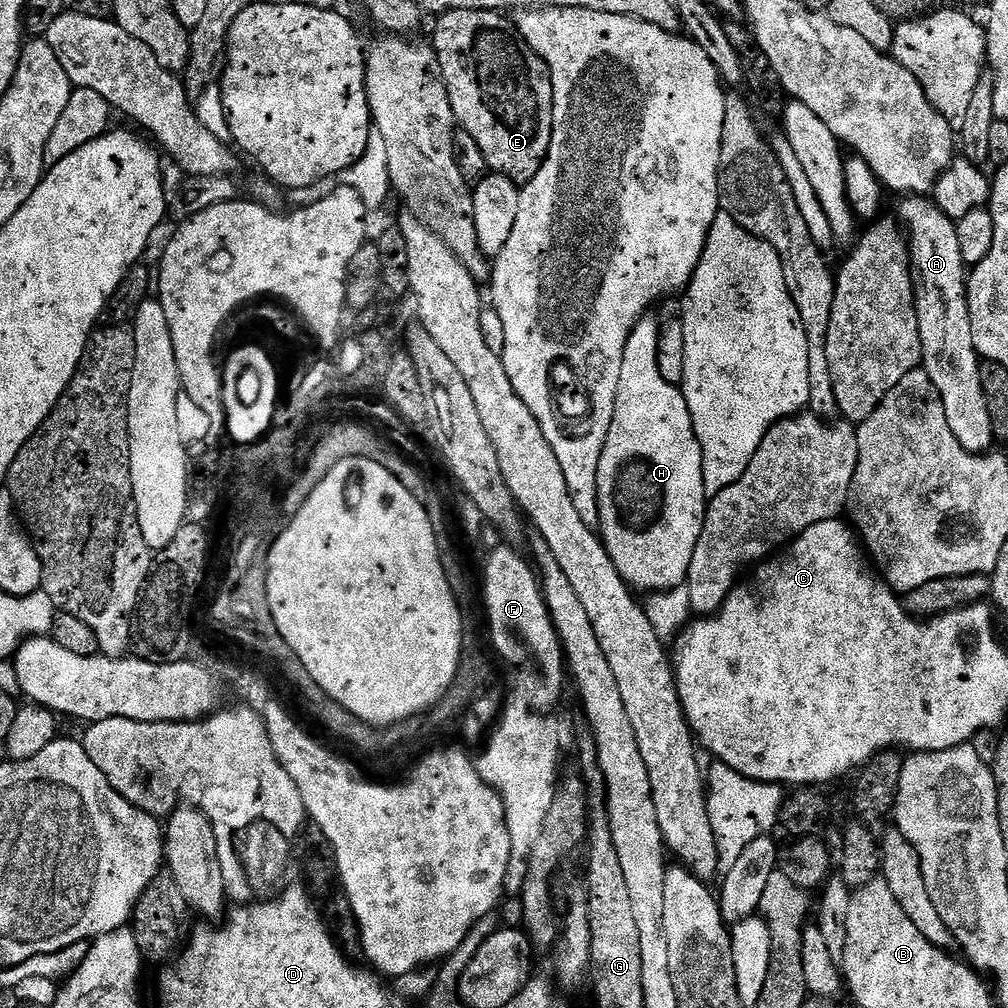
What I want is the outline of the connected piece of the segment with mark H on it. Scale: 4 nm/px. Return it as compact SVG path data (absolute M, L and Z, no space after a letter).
M648 319L636 323L622 354L613 421L602 446L597 472L598 535L618 574L629 588L643 594L668 592L687 581L706 507L704 455L694 434L686 398L677 385L663 380L658 370L660 324Z

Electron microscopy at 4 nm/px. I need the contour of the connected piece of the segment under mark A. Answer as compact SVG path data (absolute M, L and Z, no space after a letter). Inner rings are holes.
M905 195L901 200L904 201L900 204L898 220L906 229L908 241L908 263L912 270L916 317L924 355L922 370L928 375L930 382L934 382L934 386L942 398L942 406L946 410L946 422L950 422L950 430L954 434L954 438L958 438L958 442L966 451L983 454L993 447L994 433L990 422L990 410L986 406L986 394L982 394L982 378L980 377L982 360L976 355L972 337L966 265L962 258L962 250L958 247L956 221L951 220L942 209L936 207L931 199L924 196Z

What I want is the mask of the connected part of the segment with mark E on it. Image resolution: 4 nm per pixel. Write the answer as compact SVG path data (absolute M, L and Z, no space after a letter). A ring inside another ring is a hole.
M454 10L443 13L430 43L436 50L440 73L450 94L457 125L482 150L495 175L523 186L538 174L552 137L552 79L543 60L520 39L507 15L486 10Z

